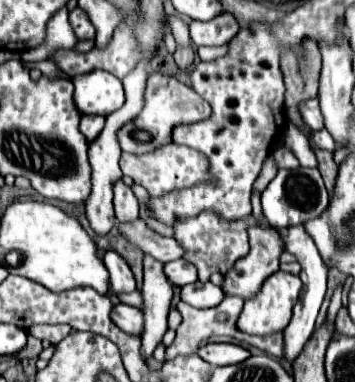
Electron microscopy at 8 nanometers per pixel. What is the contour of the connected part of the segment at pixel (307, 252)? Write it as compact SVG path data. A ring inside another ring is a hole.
M298 224L298 226L290 226L290 228L274 228L284 244L284 250L294 254L298 264L302 266L302 272L300 272L300 280L304 282L304 290L302 290L302 298L298 300L298 304L294 306L294 316L290 320L290 324L286 326L284 330L284 358L292 364L298 354L302 352L304 344L308 342L312 330L314 330L314 322L316 322L316 316L320 312L320 306L322 306L322 300L324 300L324 294L326 294L326 278L328 278L328 268L318 252L318 248L314 248L314 240L310 240L308 232Z

